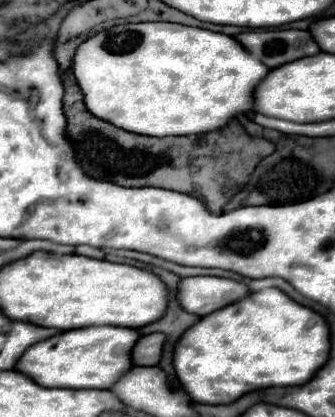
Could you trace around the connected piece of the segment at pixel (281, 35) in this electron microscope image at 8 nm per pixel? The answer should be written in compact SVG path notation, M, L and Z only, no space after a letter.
M259 30L259 32L241 32L233 36L249 54L261 60L267 68L277 68L281 64L313 56L319 52L319 46L305 30Z

